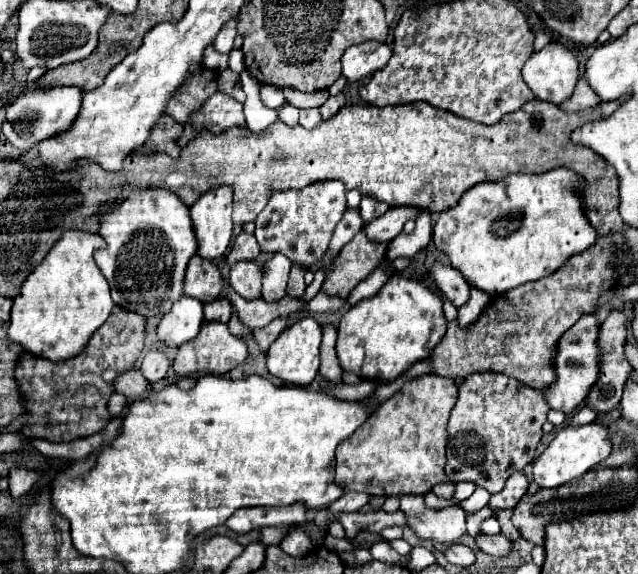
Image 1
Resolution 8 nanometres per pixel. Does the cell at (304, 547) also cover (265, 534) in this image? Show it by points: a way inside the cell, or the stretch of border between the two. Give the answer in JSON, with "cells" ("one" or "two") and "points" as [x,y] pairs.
{"cells":"two","points":[[278,546],[280,544],[280,541],[282,540],[282,537],[287,533],[288,529]]}

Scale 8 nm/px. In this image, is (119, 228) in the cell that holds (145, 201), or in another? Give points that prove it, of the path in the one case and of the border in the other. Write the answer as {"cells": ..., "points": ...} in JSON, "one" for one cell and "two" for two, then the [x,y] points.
{"cells":"one","points":[[146,217]]}

